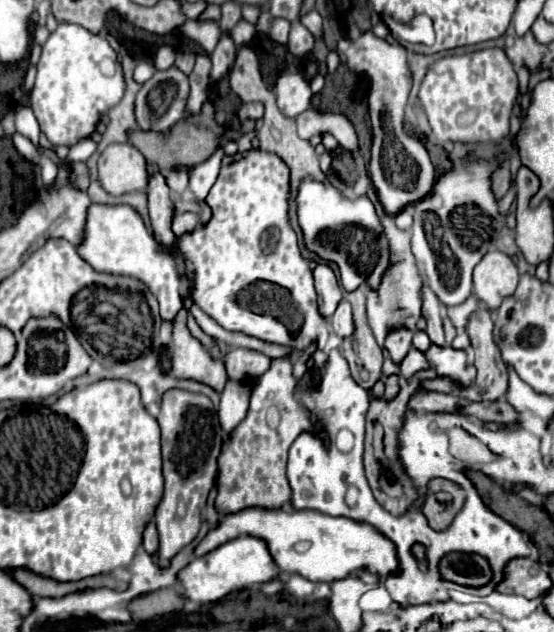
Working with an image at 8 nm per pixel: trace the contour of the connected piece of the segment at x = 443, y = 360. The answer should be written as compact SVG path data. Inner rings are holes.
M430 345L426 351L426 359L432 363L438 375L442 377L456 377L464 371L466 365L466 351L452 349L450 345Z

